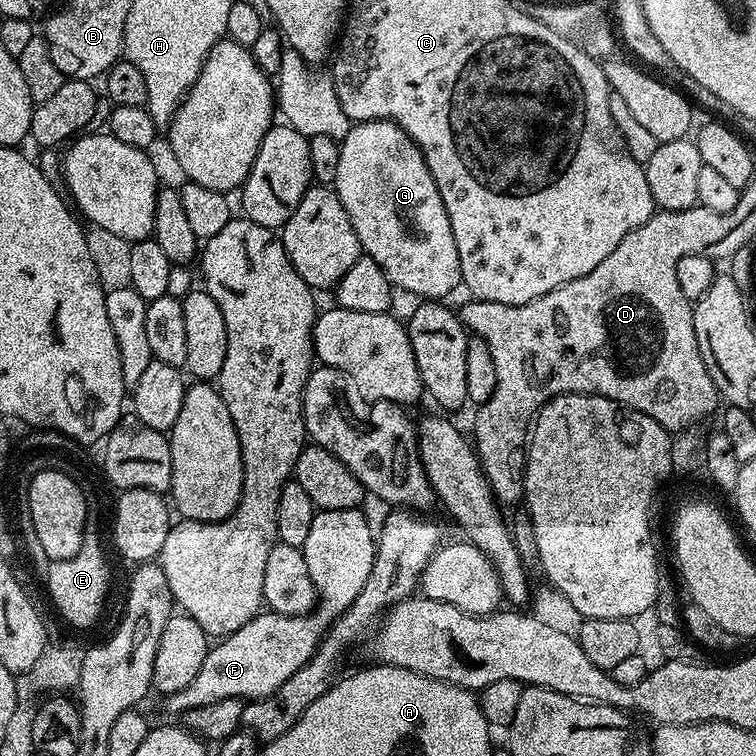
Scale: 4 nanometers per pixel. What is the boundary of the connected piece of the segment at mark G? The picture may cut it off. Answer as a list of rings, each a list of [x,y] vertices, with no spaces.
[[[361,120],[353,123],[349,133],[346,134],[344,140],[340,143],[338,174],[336,175],[334,190],[338,194],[338,198],[342,202],[346,214],[360,238],[361,249],[363,249],[367,256],[374,258],[374,262],[378,262],[378,266],[382,266],[382,270],[388,275],[388,281],[393,286],[397,289],[405,288],[406,291],[420,296],[416,298],[448,298],[444,296],[450,295],[456,287],[458,289],[461,287],[458,246],[454,242],[454,230],[450,230],[450,218],[446,214],[446,206],[442,202],[442,194],[430,174],[424,152],[416,145],[412,137],[408,136],[404,128],[400,128],[393,120]]]

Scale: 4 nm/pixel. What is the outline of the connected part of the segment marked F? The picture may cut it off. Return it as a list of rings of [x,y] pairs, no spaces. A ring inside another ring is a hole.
[[[360,508],[350,510],[320,510],[317,511],[314,522],[310,522],[310,534],[304,543],[303,552],[309,576],[316,587],[316,606],[304,616],[283,616],[271,610],[261,611],[246,626],[237,632],[223,637],[213,643],[206,654],[206,662],[202,662],[202,670],[194,677],[194,682],[180,691],[169,693],[163,697],[164,708],[170,714],[181,715],[185,710],[198,706],[212,705],[219,700],[234,698],[235,700],[260,700],[263,696],[274,694],[290,674],[302,670],[308,664],[308,659],[314,655],[324,639],[329,628],[339,620],[342,613],[362,594],[362,586],[366,586],[366,578],[370,578],[370,570],[376,561],[376,540],[374,528],[368,525]]]

